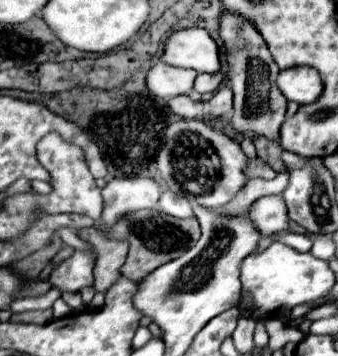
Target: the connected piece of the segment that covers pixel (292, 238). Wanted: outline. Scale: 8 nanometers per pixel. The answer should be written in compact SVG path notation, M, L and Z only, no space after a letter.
M282 232L278 240L282 240L284 244L288 244L290 248L294 248L294 250L298 250L298 252L308 252L308 250L312 248L312 240L310 240L310 238L306 238L306 236L302 236L302 234Z

